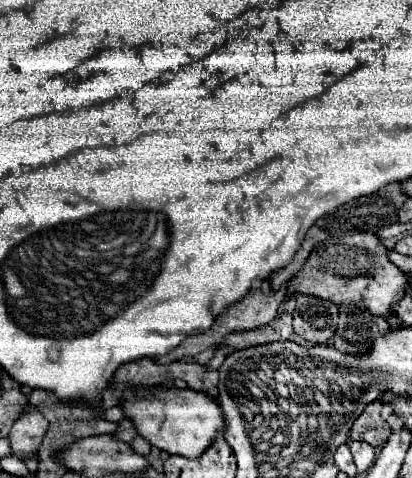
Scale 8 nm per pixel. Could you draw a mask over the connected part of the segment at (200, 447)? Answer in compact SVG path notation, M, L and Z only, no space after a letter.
M153 387L149 391L139 389L137 395L125 395L125 415L135 421L137 433L143 435L151 445L177 453L189 459L199 459L209 445L215 441L219 433L225 433L227 423L223 417L223 409L215 397L205 395L203 391L193 389L177 389L177 387Z

